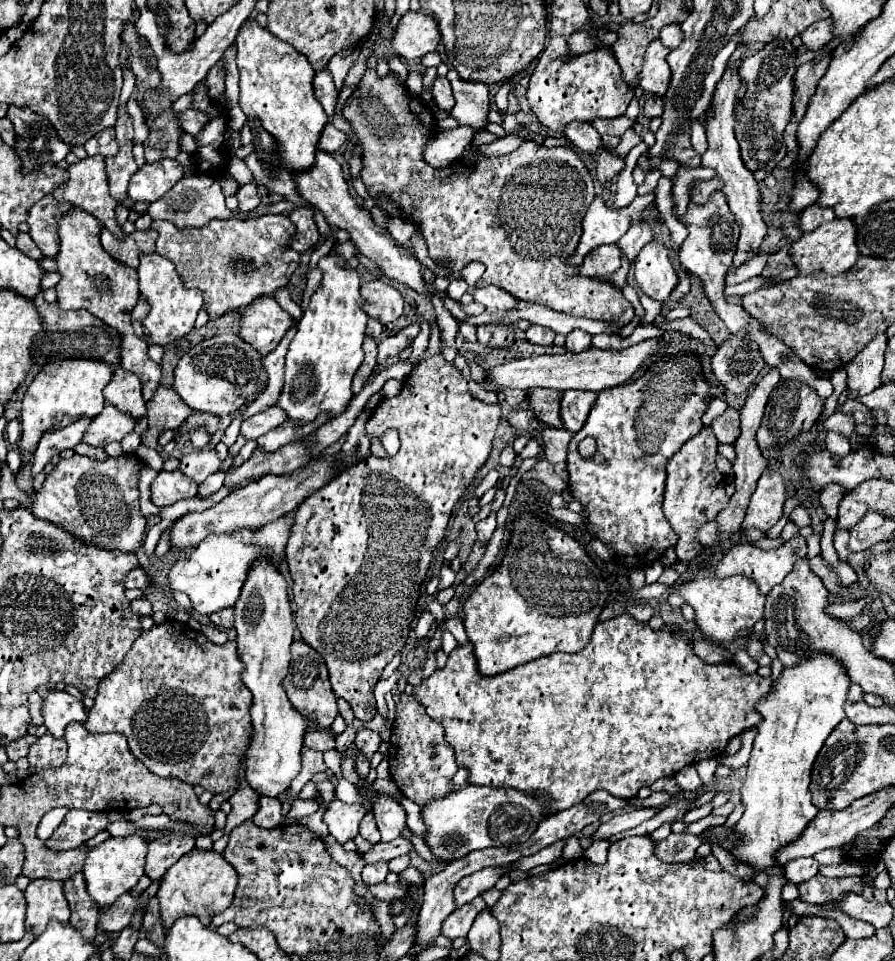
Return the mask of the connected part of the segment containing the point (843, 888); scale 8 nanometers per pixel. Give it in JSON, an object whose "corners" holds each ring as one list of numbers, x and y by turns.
{"corners":[[815,875,813,879,799,885,799,899,807,903,825,903,825,901,841,901,847,893,861,893,863,879,861,877,823,877]]}

